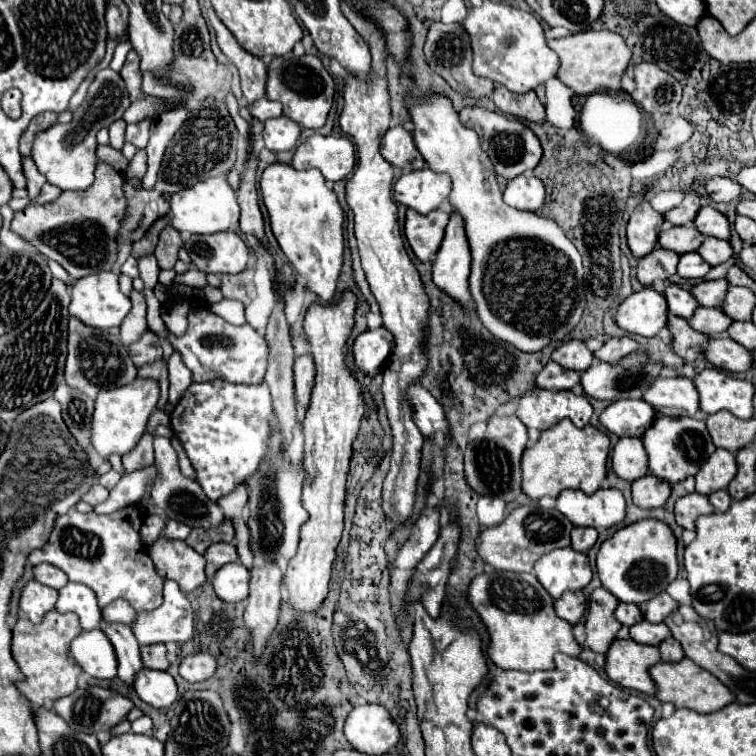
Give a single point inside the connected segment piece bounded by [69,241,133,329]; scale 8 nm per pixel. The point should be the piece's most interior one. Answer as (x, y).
(96, 300)

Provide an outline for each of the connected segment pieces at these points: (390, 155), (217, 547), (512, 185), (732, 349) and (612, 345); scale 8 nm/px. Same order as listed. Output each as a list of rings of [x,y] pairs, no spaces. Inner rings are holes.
[[[391,127],[381,143],[381,155],[393,165],[403,171],[411,169],[423,169],[425,159],[417,151],[413,137],[403,127]]]
[[[215,543],[205,551],[205,559],[207,559],[207,567],[205,567],[207,579],[213,579],[219,567],[237,561],[237,551],[231,543]]]
[[[523,173],[511,179],[503,191],[503,199],[507,205],[523,211],[539,211],[545,201],[545,187],[541,179],[531,173]]]
[[[709,337],[703,347],[703,357],[711,365],[729,373],[747,371],[753,367],[751,353],[729,337]]]
[[[611,337],[605,341],[605,345],[599,351],[595,351],[595,357],[605,363],[617,363],[625,355],[635,353],[637,347],[639,347],[639,343],[633,341],[631,337]]]

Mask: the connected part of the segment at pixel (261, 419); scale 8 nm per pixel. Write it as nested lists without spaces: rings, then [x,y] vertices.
[[[213,379],[207,383],[193,383],[185,391],[185,395],[179,399],[179,403],[175,405],[171,413],[171,427],[191,459],[197,483],[203,487],[205,495],[211,501],[217,501],[219,497],[229,495],[237,485],[241,485],[245,479],[249,479],[257,471],[259,463],[265,457],[267,439],[271,435],[271,413],[273,413],[273,403],[271,403],[269,387],[265,383],[233,385],[223,379]]]

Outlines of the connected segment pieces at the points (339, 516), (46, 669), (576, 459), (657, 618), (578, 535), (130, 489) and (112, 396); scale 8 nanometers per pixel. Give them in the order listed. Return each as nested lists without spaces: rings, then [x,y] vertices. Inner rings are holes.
[[[345,291],[337,305],[313,305],[305,315],[305,333],[311,345],[315,363],[315,387],[307,417],[303,423],[305,435],[305,483],[303,507],[309,511],[309,521],[301,527],[301,541],[293,559],[289,559],[285,575],[285,601],[299,611],[313,613],[321,607],[331,579],[331,563],[343,531],[345,481],[351,461],[351,445],[357,437],[363,419],[363,391],[345,367],[345,341],[353,329],[355,295]]]
[[[49,611],[41,623],[31,623],[29,619],[21,617],[13,627],[13,641],[11,641],[11,653],[17,661],[25,680],[17,682],[17,688],[21,694],[31,701],[34,708],[43,705],[45,699],[57,701],[59,697],[65,697],[77,689],[77,679],[81,675],[81,667],[71,655],[71,641],[81,635],[79,617],[73,613],[59,613]]]
[[[565,419],[553,425],[551,429],[543,431],[539,441],[533,447],[525,449],[521,461],[523,469],[521,489],[531,499],[541,499],[545,495],[555,499],[565,489],[579,489],[585,491],[585,495],[591,495],[605,481],[607,455],[609,455],[609,437],[603,431],[591,425],[579,429],[573,423],[569,423],[569,419]]]
[[[663,591],[661,595],[655,595],[653,599],[645,601],[645,603],[641,605],[641,611],[643,611],[643,617],[645,617],[647,621],[651,621],[651,623],[661,623],[661,621],[665,621],[665,617],[667,617],[671,611],[675,611],[677,607],[679,607],[679,603]]]
[[[575,527],[571,531],[571,547],[575,551],[581,551],[581,553],[587,553],[597,541],[597,529],[585,529],[585,527]]]
[[[155,467],[145,471],[135,471],[133,475],[123,475],[115,489],[109,493],[109,499],[93,509],[93,513],[113,513],[119,507],[129,503],[139,503],[145,491],[145,483],[155,479]]]
[[[137,377],[123,387],[101,391],[101,395],[97,395],[95,399],[95,413],[93,413],[91,439],[93,439],[95,451],[105,459],[113,453],[119,453],[119,455],[129,453],[143,437],[147,421],[151,413],[157,409],[157,401],[159,401],[159,385],[155,379]]]

